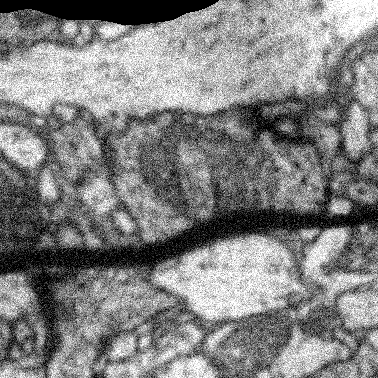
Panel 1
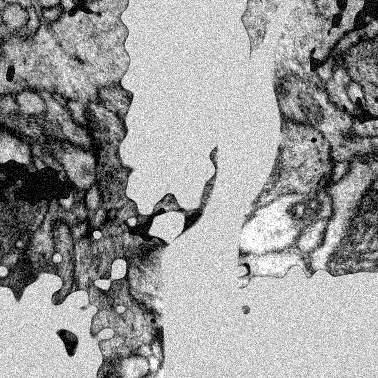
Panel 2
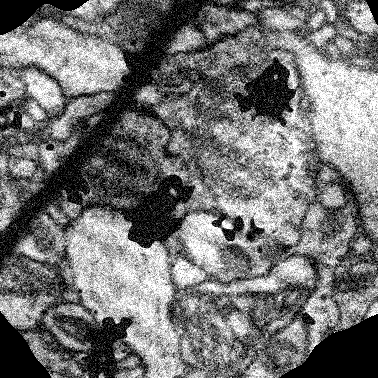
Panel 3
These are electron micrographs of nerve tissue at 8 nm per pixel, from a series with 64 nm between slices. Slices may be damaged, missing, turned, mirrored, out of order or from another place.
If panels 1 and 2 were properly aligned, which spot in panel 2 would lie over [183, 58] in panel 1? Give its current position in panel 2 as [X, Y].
[117, 39]

